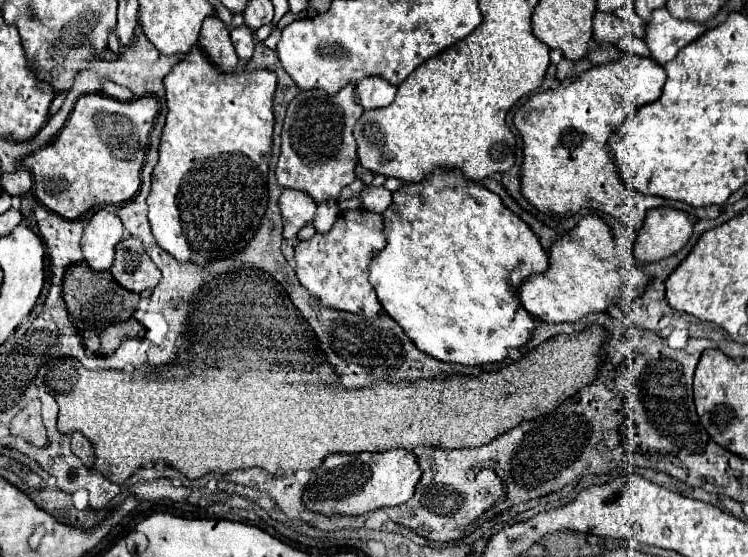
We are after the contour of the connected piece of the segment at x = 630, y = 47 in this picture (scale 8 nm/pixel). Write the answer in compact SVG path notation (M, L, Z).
M625 38L625 40L619 42L619 48L627 50L627 52L633 52L633 54L639 54L639 56L651 56L649 48L647 48L645 42L639 40L639 38Z

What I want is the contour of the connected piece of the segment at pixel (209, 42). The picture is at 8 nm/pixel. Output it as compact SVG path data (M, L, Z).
M209 16L209 20L203 20L199 46L217 70L221 70L225 74L235 70L237 60L239 60L237 52L231 44L227 26L217 16Z

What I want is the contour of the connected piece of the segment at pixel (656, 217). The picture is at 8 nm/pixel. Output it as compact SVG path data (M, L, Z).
M653 208L645 216L645 224L635 240L635 258L639 262L659 262L677 254L691 238L691 218L675 208Z

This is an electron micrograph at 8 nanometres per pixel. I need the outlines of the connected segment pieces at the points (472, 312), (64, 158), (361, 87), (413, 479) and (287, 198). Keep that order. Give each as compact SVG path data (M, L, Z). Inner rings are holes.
M443 172L443 174L435 174L431 178L427 178L423 184L405 184L401 190L397 190L393 194L393 204L391 208L387 208L387 212L381 214L385 220L385 236L387 236L387 246L375 254L375 258L371 260L369 266L369 282L375 286L377 296L385 308L385 312L403 328L403 332L407 334L407 338L425 354L441 360L441 362L449 362L449 364L463 364L463 366L479 366L479 364L489 364L489 362L501 362L509 356L509 350L513 348L521 348L523 344L527 344L535 332L535 318L523 308L521 300L519 300L519 286L523 284L525 278L545 272L549 268L549 256L543 250L543 246L539 244L539 238L533 234L533 230L519 218L515 216L511 210L507 210L501 202L501 198L497 194L493 194L491 190L483 188L477 182L467 180L465 176L459 176L457 172Z
M85 94L77 100L69 120L53 142L21 160L33 178L33 194L55 214L67 220L79 220L97 206L125 204L137 196L141 186L141 168L149 150L149 132L155 124L159 104L155 96L143 96L131 102L111 100L103 94Z
M371 76L367 80L359 80L355 86L355 98L365 110L375 110L389 106L395 98L397 88L393 84L387 84L387 80Z
M405 448L387 452L361 454L329 454L303 490L301 502L307 510L323 516L361 516L379 508L399 506L409 500L419 482L419 464Z
M283 190L279 198L279 208L283 214L283 236L289 240L295 238L303 226L311 224L317 204L305 192Z

